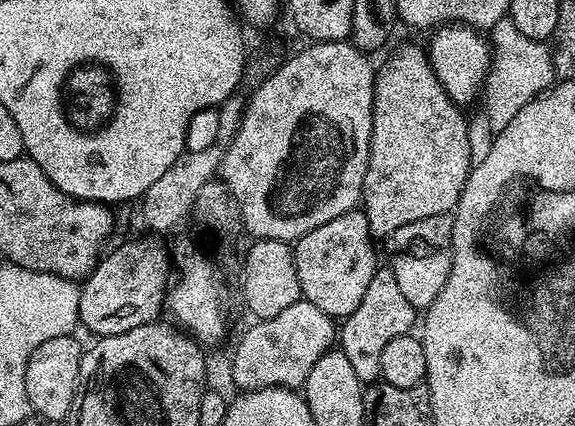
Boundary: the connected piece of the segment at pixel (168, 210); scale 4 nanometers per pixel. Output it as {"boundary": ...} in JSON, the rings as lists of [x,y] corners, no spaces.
{"boundary":[[[236,93],[228,97],[225,102],[220,103],[217,108],[220,121],[227,125],[228,131],[219,131],[215,135],[215,143],[208,147],[199,147],[196,151],[192,149],[184,150],[183,154],[169,165],[166,179],[153,181],[149,189],[143,194],[141,202],[138,204],[139,215],[143,218],[143,223],[148,227],[148,232],[159,233],[155,231],[171,231],[183,218],[190,216],[194,209],[194,202],[197,201],[197,195],[205,183],[216,178],[220,174],[223,165],[223,155],[228,151],[232,144],[232,138],[236,136],[236,126],[243,119],[243,108],[245,99],[242,94]]]}

